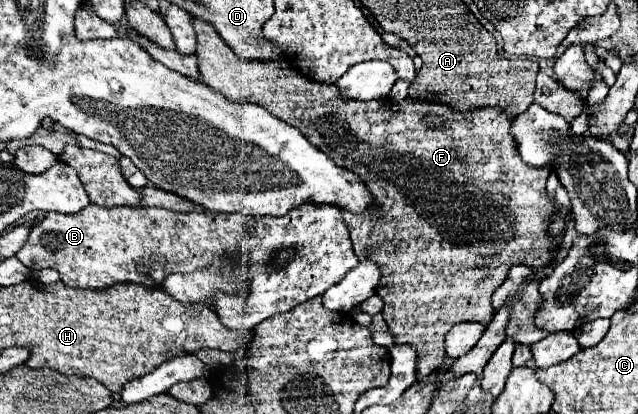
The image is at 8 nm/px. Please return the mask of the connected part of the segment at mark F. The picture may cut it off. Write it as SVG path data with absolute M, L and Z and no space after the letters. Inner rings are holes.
M195 19L195 33L197 33L197 59L199 59L199 71L201 71L201 79L205 85L209 85L213 91L221 93L225 99L231 99L235 103L257 103L261 107L265 107L271 115L275 115L277 119L285 121L287 125L295 125L299 127L299 131L315 145L319 147L325 155L329 155L339 167L345 167L353 173L357 173L361 177L361 181L365 183L365 187L369 189L369 193L373 195L373 211L367 213L351 213L347 209L341 209L341 215L349 227L351 233L351 241L353 241L353 249L355 255L359 257L359 261L373 261L379 265L381 271L381 279L377 285L377 295L383 299L383 319L389 327L389 331L395 337L395 343L411 343L417 347L417 375L419 379L427 377L429 373L433 373L445 357L445 335L449 333L449 329L457 323L463 321L479 321L483 325L487 325L493 317L493 307L491 307L491 293L497 289L497 285L501 285L501 281L505 281L507 271L511 265L523 263L527 267L533 269L543 269L545 265L549 265L555 259L555 249L559 247L559 243L549 241L547 237L547 225L549 225L549 217L553 215L553 203L545 193L545 181L551 173L549 167L531 167L527 163L521 161L517 149L515 149L515 141L513 135L509 135L509 125L511 125L511 117L507 117L505 113L501 113L499 109L493 107L485 107L485 109L471 109L467 113L459 113L453 111L447 105L435 105L435 103L425 103L425 101L415 101L415 99L403 99L403 101L393 101L393 99L381 99L381 101L347 101L341 99L337 93L335 85L327 85L327 83L319 83L319 81L311 81L307 77L303 77L299 71L295 69L285 69L279 67L283 65L281 61L259 61L259 59L241 59L237 57L237 53L233 53L233 49L219 37L219 33L213 29L213 25L209 25L207 21ZM423 113L439 113L441 117L445 117L445 127L441 129L431 129L421 121Z

